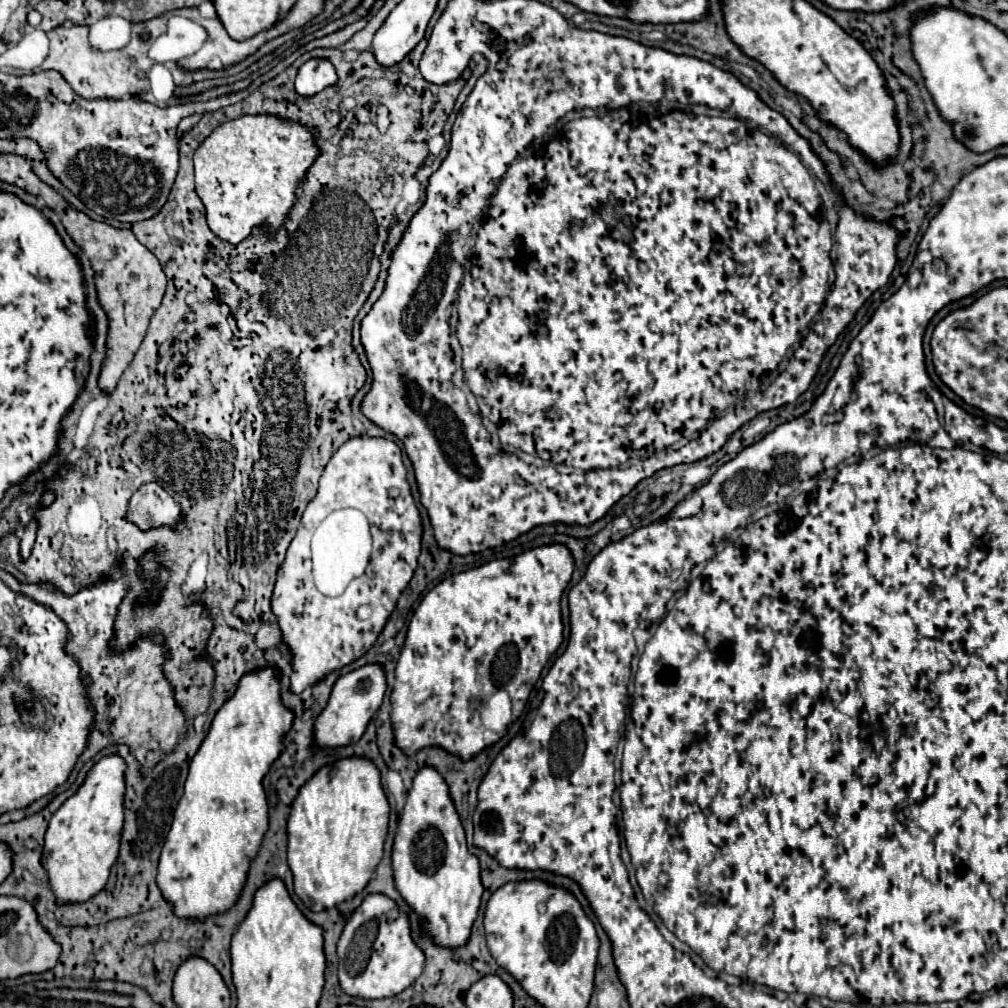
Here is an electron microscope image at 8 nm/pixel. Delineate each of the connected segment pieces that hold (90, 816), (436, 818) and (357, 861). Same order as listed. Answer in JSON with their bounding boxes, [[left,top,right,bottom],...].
[[43,755,125,903],[391,765,483,947],[287,755,389,911]]

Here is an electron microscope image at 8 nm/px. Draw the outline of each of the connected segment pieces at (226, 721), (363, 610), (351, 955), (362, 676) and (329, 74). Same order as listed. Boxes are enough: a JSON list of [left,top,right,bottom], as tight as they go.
[[157,669,293,919],[273,437,422,693],[337,893,425,999],[315,663,387,749],[295,59,337,97]]

